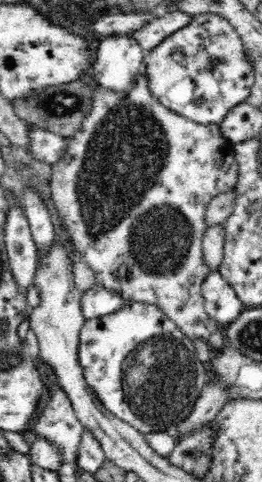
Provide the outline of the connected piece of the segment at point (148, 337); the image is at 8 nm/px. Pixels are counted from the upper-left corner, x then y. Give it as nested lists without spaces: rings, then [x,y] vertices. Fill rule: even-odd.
[[[140,302],[123,305],[112,314],[84,322],[78,346],[79,362],[87,384],[109,412],[143,434],[165,432],[189,416],[208,381],[207,365],[198,360],[192,338],[183,334],[157,306]]]

